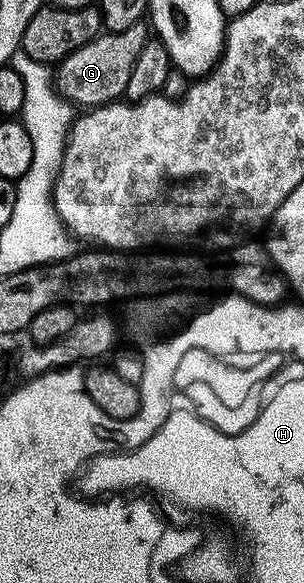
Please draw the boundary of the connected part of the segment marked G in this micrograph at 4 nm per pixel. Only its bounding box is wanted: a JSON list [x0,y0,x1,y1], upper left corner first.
[52,22,148,106]

